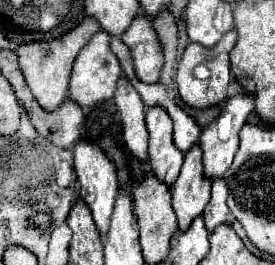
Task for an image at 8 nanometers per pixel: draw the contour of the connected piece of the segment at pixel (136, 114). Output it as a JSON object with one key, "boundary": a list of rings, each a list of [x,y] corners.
{"boundary":[[[126,77],[118,79],[118,89],[116,89],[114,101],[116,101],[116,107],[122,117],[126,147],[140,161],[146,161],[148,159],[148,153],[146,153],[148,131],[146,131],[146,123],[144,123],[144,107],[142,107],[142,99],[138,99],[138,93],[134,91],[134,87],[130,87],[130,83],[126,83]]]}

